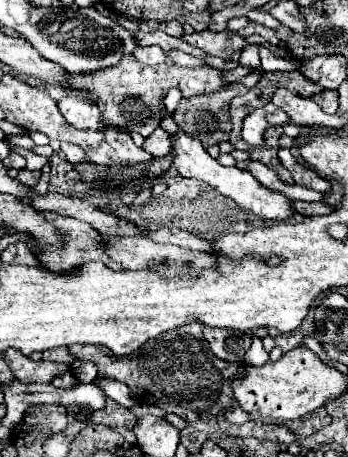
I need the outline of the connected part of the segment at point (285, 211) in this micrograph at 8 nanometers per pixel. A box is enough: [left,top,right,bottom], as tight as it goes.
[172,131,294,221]

